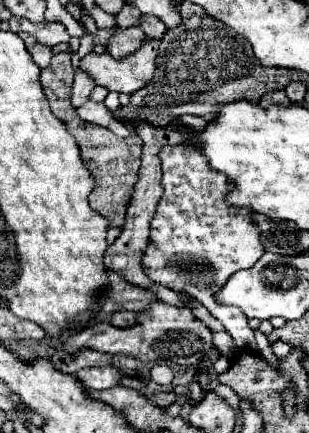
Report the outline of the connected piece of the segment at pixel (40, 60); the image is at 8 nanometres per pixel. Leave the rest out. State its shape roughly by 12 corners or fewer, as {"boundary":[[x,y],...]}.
{"boundary":[[18,34],[40,68],[50,64],[52,48],[30,34]]}

